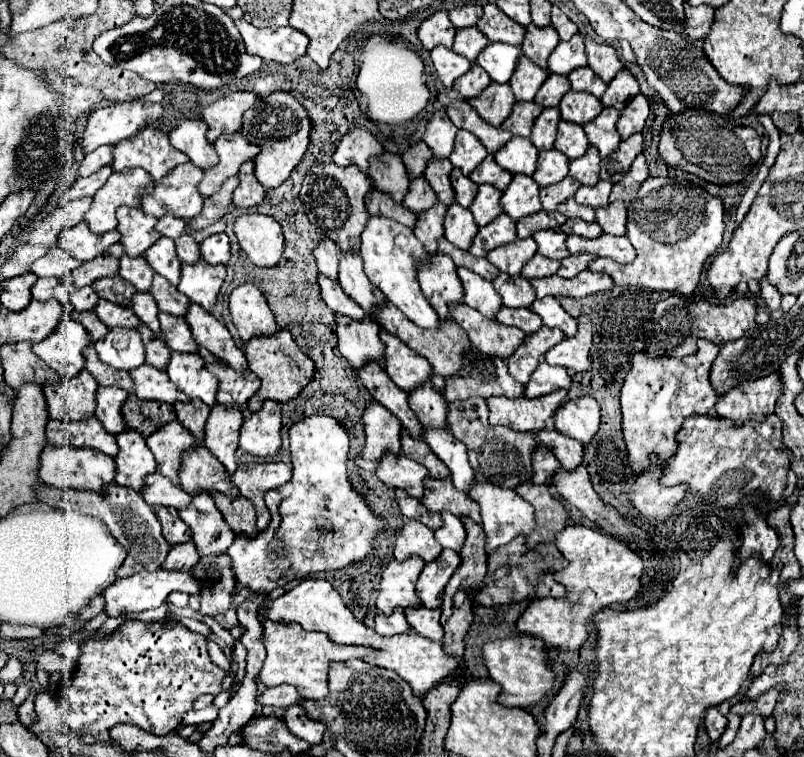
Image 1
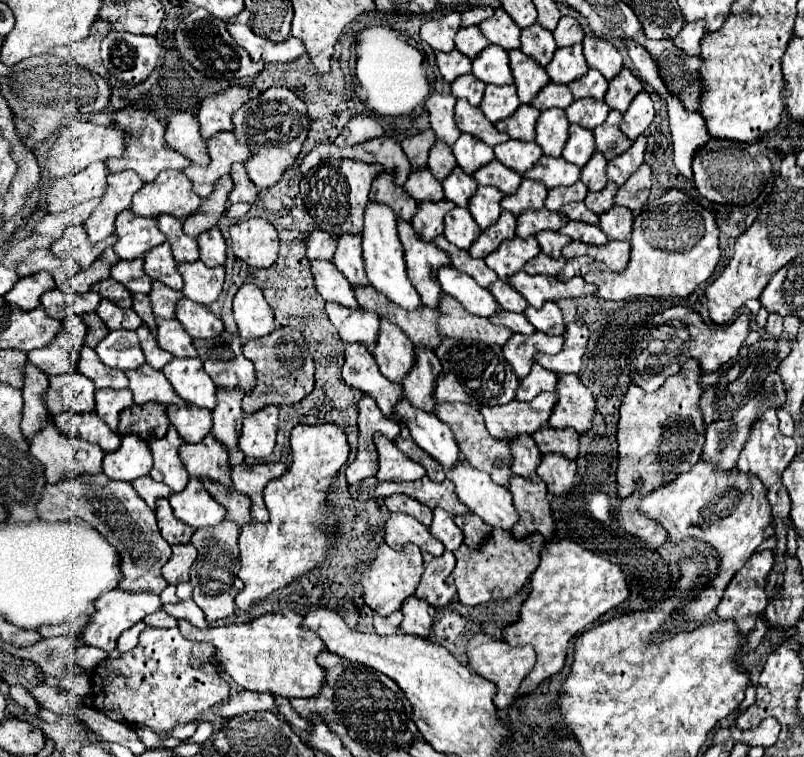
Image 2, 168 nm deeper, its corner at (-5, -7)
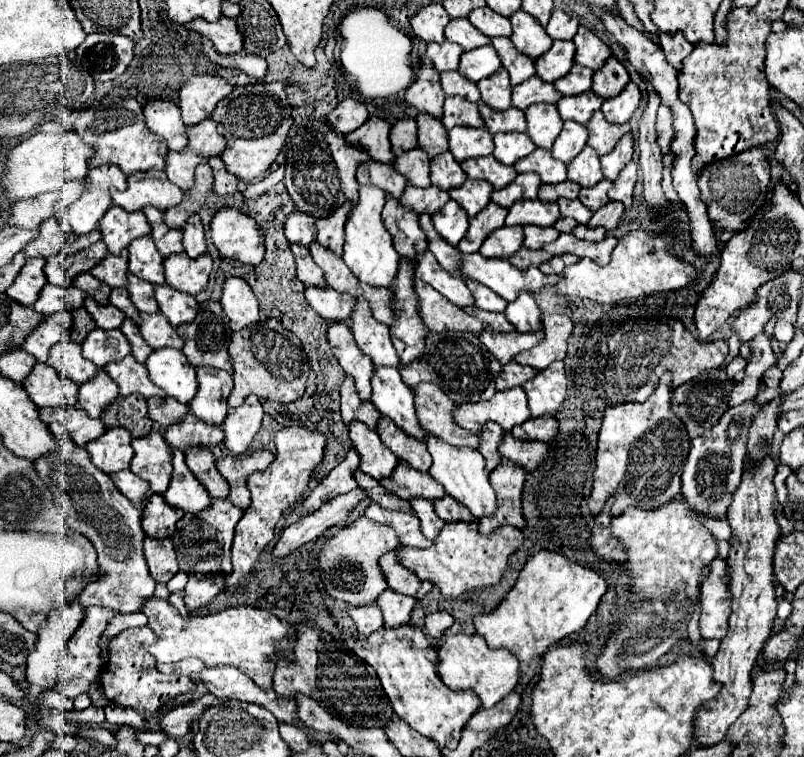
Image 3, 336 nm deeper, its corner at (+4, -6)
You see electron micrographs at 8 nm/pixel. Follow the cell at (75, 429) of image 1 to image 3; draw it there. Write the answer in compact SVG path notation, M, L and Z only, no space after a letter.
M78 407L40 409L40 419L48 425L52 421L58 421L66 429L66 433L72 437L72 441L80 447L84 447L86 443L106 433L106 427L102 425L100 419L88 419L88 415L84 415L84 409L78 409Z

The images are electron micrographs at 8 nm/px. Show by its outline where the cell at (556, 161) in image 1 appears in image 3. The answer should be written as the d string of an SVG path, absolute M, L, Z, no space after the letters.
M536 149L530 155L526 155L524 159L520 159L514 169L518 173L528 173L534 171L540 175L542 183L562 183L566 181L566 165L560 163L558 159L552 157L550 151L544 149Z

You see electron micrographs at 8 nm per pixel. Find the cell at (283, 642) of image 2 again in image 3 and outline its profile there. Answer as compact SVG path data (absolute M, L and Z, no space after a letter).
M150 599L144 603L142 611L148 615L148 625L160 641L148 651L162 663L176 663L188 657L200 659L206 667L220 667L232 665L246 673L258 687L270 689L272 675L276 669L278 659L294 661L294 645L296 645L296 629L288 621L278 619L270 611L256 609L256 607L230 607L214 615L198 617L190 615L188 619L180 617L176 607L172 607L166 599Z

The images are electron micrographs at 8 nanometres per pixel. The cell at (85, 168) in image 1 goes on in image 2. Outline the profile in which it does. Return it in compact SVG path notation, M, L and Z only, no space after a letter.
M95 162L83 172L55 180L47 194L47 212L63 212L85 200L103 196L107 174L109 170L105 168L105 164Z

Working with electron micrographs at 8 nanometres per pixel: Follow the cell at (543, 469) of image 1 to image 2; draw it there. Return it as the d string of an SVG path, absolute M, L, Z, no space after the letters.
M513 436L509 440L511 444L511 456L513 456L513 474L523 478L533 478L535 468L541 462L541 452L537 450L537 444L531 436Z

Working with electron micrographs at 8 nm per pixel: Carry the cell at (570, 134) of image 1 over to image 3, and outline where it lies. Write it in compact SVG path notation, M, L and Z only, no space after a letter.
M566 121L558 139L554 141L552 155L564 163L570 163L586 145L586 127L574 121Z

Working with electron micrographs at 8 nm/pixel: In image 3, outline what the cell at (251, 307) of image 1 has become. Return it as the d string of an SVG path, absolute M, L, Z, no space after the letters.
M228 277L224 283L224 295L220 299L224 313L230 319L230 327L240 331L248 325L260 321L258 299L252 293L250 285L242 277Z

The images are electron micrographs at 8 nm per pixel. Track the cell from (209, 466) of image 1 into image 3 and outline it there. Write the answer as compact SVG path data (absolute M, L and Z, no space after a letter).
M190 415L190 419L182 419L176 423L176 427L166 429L164 439L170 447L186 451L190 447L216 447L224 441L222 427L208 427L208 423L200 423L196 415Z

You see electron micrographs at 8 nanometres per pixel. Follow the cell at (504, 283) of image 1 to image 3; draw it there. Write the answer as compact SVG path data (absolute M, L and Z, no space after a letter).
M468 281L466 285L468 285L468 289L472 291L472 295L476 299L476 307L480 307L484 311L504 311L508 307L508 301L502 299L492 289L488 289L486 285L476 283L476 281Z

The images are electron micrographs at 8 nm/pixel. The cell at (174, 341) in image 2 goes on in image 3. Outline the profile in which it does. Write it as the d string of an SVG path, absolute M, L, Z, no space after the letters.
M160 313L142 315L140 331L142 331L144 341L146 341L152 349L162 349L162 347L182 349L182 339L178 337L176 329L174 329L174 327L168 323L168 319L164 319L164 315L160 315Z

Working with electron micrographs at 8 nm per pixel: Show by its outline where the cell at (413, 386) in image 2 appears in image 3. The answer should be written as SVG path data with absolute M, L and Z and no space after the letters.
M400 261L400 275L396 277L396 307L400 307L400 319L392 323L390 337L402 359L402 365L410 365L424 351L424 339L428 329L420 317L420 299L414 291L414 269Z

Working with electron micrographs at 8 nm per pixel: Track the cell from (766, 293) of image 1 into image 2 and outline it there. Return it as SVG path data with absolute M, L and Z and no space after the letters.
M771 314L769 320L767 320L765 330L767 330L773 338L779 338L779 336L783 334L783 318L777 318L775 314Z

